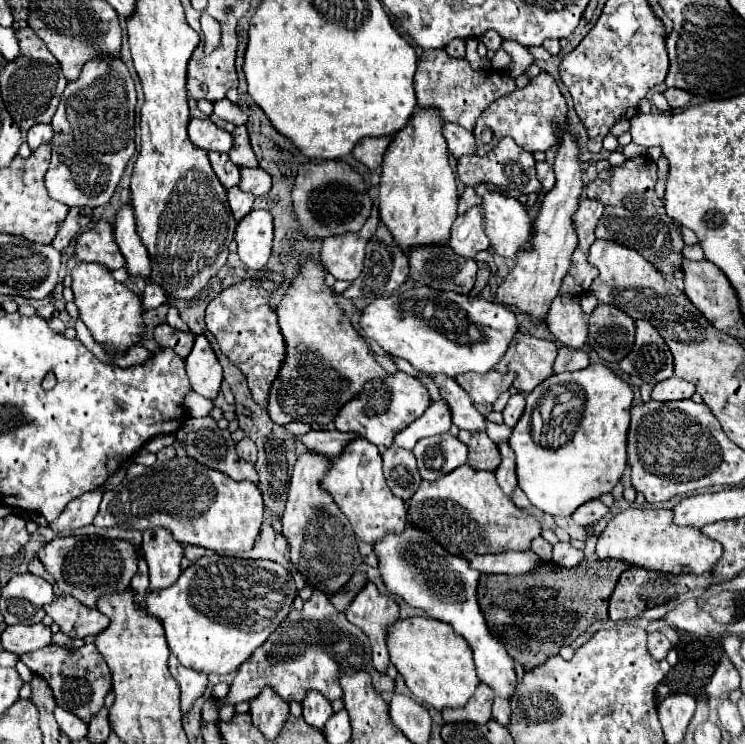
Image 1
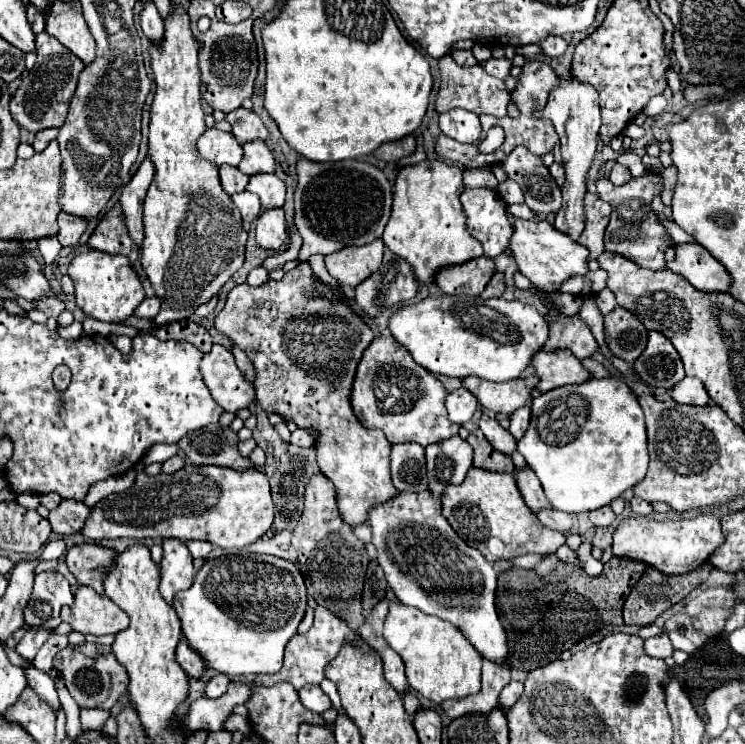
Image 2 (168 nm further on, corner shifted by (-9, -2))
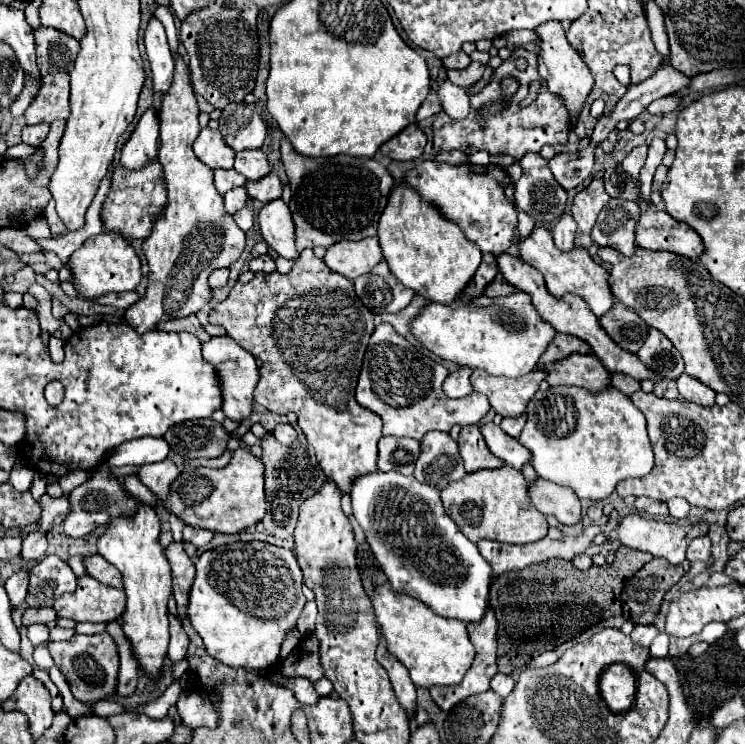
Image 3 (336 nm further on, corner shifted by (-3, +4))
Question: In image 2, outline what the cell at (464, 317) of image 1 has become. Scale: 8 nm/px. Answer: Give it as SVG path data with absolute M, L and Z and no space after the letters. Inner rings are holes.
M436 295L426 297L414 305L406 305L392 313L388 319L390 335L408 349L418 365L428 369L434 375L448 375L464 379L476 375L488 381L510 381L516 379L524 367L528 367L534 351L542 349L548 337L546 319L532 307L522 301L498 299L480 299L480 297L460 297L460 295Z

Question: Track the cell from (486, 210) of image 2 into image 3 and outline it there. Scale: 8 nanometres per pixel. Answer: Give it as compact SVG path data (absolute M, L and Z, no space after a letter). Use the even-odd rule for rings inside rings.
M420 161L404 175L404 183L420 193L436 211L456 223L468 241L476 243L482 253L504 253L514 243L514 229L518 225L514 205L514 181L506 169L498 165L450 165L442 161Z

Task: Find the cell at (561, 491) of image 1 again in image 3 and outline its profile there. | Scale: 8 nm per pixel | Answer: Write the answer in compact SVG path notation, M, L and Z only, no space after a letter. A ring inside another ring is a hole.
M548 387L546 391L538 391L532 401L528 403L528 411L526 411L526 425L522 429L522 435L520 435L520 443L524 447L528 447L532 451L532 467L536 469L536 473L546 479L546 481L552 481L560 487L570 487L580 499L588 499L588 501L602 501L606 497L610 497L616 489L616 485L624 479L630 479L630 477L644 477L652 471L654 467L654 453L652 453L652 445L650 445L650 439L648 439L648 433L646 433L646 419L644 415L634 407L634 403L630 401L628 395L624 395L622 391L614 389L614 387L608 387L608 391L600 391L600 395L592 395L590 391L584 391L582 387Z

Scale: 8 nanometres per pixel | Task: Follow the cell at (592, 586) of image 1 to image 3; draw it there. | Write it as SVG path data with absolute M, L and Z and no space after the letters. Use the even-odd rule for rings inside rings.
M620 547L610 565L594 565L588 571L576 569L570 561L550 559L522 571L500 575L490 585L490 607L498 619L498 671L510 675L514 669L524 667L530 659L570 641L588 627L608 617L620 617L620 593L626 581L650 559L650 553Z

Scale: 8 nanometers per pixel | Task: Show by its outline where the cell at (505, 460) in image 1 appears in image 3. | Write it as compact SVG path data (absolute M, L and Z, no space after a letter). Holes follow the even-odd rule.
M538 479L530 485L530 499L540 513L556 517L562 525L576 525L582 519L580 499L576 497L576 493L556 483Z

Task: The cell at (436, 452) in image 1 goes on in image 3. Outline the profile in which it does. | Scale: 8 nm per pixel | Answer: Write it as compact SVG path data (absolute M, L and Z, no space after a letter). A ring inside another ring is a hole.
M430 431L422 439L422 453L416 461L414 477L420 483L428 483L442 491L450 481L458 481L466 475L458 443L448 433Z

